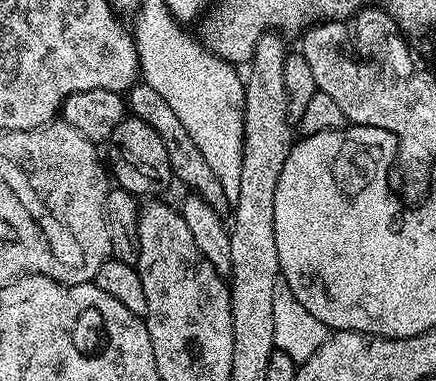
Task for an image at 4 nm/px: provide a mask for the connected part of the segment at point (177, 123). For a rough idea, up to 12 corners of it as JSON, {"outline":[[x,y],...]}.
{"outline":[[143,80],[126,91],[131,117],[150,124],[173,175],[227,215],[218,176],[174,108]]}

